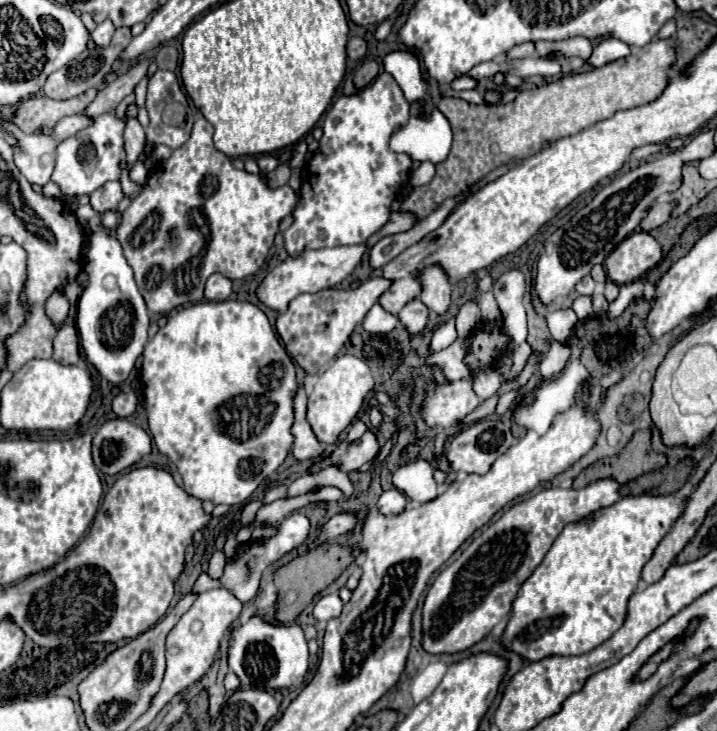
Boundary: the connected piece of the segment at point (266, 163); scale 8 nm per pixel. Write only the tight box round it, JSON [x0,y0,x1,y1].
[256,154,281,174]

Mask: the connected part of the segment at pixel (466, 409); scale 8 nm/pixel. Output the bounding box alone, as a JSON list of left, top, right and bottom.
[424,379,478,427]

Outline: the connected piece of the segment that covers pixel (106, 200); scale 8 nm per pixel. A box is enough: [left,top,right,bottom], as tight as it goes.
[90,181,124,213]

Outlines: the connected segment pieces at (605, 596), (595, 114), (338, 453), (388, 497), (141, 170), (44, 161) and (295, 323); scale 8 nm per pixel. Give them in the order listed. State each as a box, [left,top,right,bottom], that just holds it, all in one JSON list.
[[500,495,684,661],[402,37,678,219],[310,431,380,471],[378,489,408,515],[130,155,148,185],[14,115,92,185],[276,277,390,373]]

